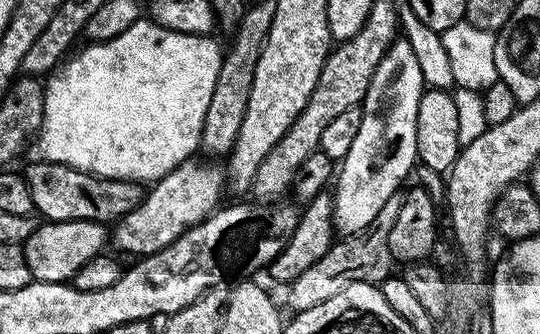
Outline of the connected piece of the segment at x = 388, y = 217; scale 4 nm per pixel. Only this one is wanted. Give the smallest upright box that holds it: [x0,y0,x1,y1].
[286,192,404,314]

